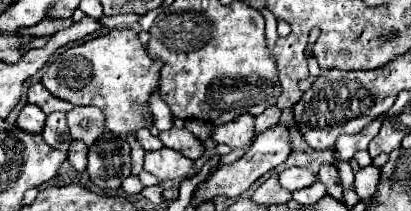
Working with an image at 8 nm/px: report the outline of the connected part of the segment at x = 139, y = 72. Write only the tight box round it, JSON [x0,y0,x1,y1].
[41,30,161,136]

